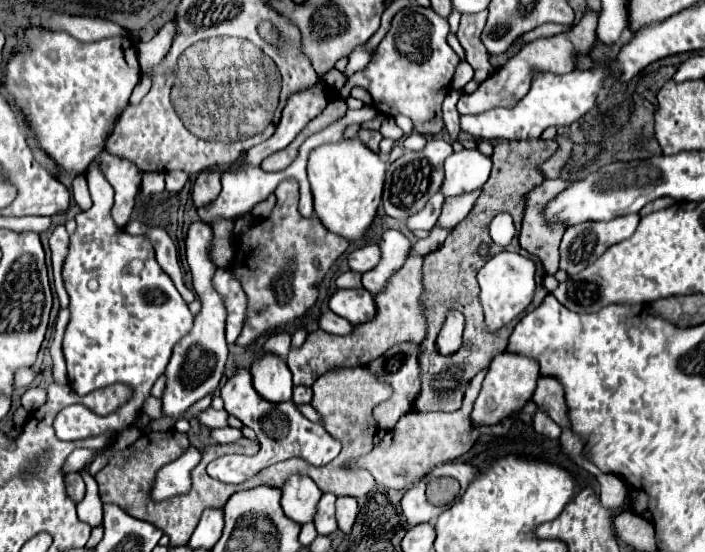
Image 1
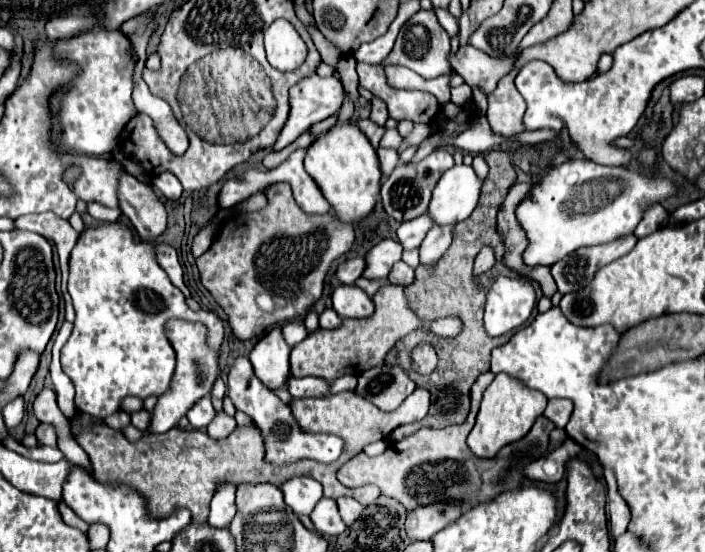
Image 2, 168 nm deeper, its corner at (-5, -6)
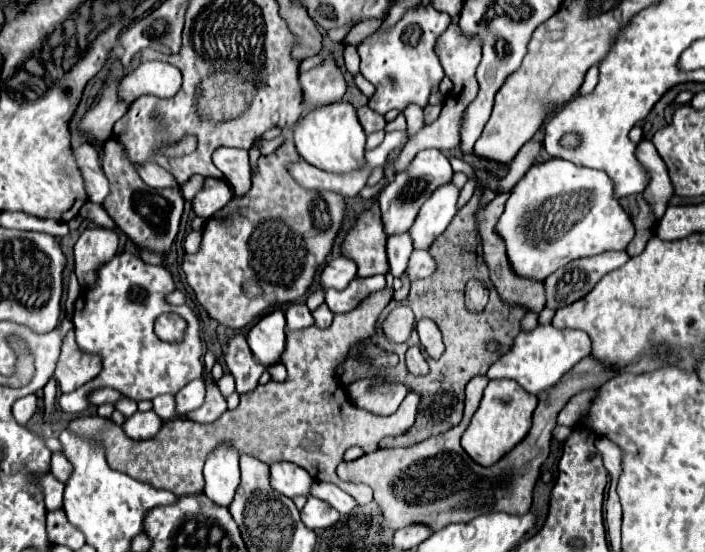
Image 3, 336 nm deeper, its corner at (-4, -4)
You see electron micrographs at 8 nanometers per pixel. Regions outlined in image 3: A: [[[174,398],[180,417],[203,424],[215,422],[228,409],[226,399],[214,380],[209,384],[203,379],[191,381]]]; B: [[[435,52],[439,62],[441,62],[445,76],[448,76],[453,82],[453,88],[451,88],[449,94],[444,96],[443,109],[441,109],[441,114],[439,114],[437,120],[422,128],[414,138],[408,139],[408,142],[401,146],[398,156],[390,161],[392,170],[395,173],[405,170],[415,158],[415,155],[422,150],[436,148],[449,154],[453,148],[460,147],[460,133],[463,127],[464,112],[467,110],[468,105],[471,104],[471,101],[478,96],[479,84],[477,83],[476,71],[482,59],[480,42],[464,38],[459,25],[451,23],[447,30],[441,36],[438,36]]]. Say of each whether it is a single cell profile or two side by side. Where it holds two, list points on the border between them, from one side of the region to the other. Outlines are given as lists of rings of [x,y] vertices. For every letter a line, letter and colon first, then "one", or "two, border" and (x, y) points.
A: two, border (207, 384), (205, 386), (202, 406), (190, 411), (186, 416)
B: one

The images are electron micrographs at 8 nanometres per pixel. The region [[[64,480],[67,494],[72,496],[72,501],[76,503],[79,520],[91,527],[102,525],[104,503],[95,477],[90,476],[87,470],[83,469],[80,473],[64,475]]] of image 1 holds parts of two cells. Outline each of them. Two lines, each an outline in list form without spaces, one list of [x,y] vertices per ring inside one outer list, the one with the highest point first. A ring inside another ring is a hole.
[[[86,469],[80,472],[84,480],[86,491],[85,497],[76,503],[76,512],[79,520],[89,526],[102,525],[103,501],[101,500],[98,485],[94,476],[90,476]]]
[[[73,472],[64,475],[64,480],[67,494],[72,496],[72,501],[74,501],[74,503],[79,503],[79,501],[85,497],[86,491],[86,486],[81,474],[78,472]]]

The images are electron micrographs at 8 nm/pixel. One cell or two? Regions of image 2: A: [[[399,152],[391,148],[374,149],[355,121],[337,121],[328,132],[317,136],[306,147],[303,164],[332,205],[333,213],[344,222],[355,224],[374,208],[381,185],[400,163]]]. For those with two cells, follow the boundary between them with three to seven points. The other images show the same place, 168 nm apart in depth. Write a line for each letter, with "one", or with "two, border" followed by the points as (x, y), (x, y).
A: two, border (376, 149), (375, 153), (379, 163), (380, 181), (382, 183)

